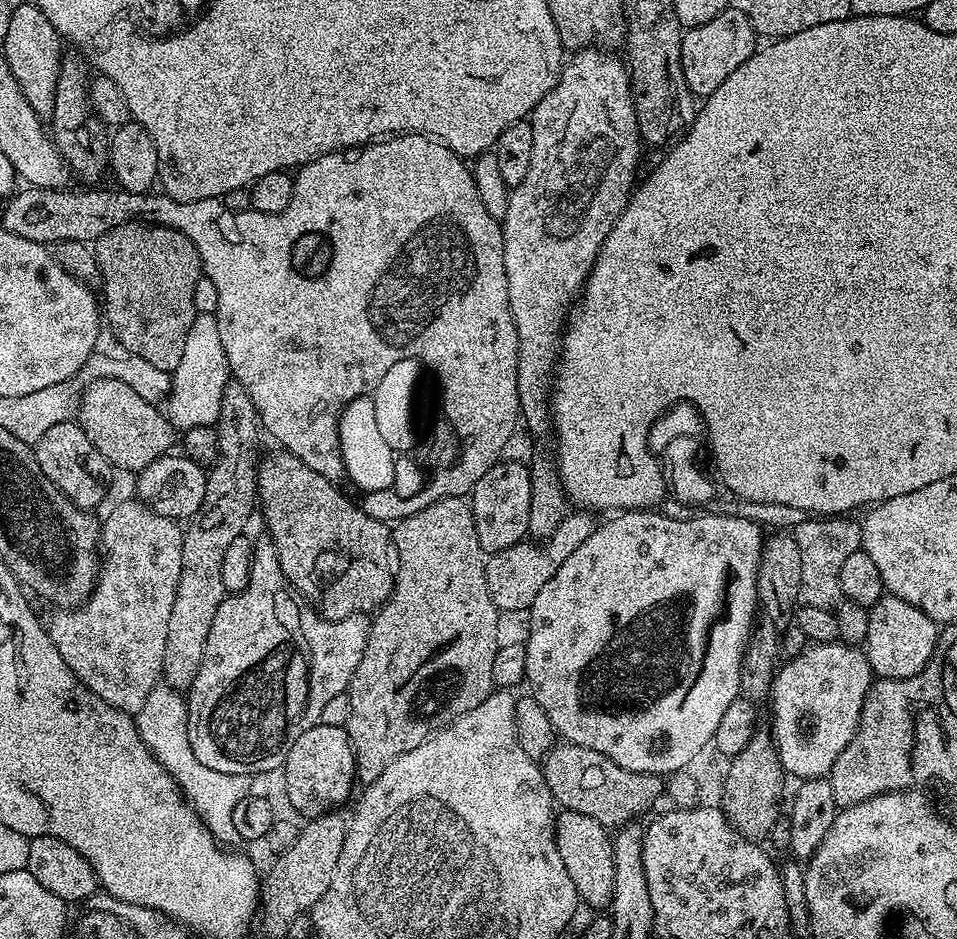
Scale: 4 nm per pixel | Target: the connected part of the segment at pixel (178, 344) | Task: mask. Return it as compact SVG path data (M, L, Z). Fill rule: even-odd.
M133 222L106 230L106 234L94 241L94 251L100 271L98 284L104 287L102 316L107 327L108 324L112 327L117 342L124 347L121 349L129 356L151 362L158 370L175 372L178 362L182 362L186 334L190 334L190 326L198 314L194 306L194 286L198 286L202 269L194 242L178 229L167 228L164 224Z

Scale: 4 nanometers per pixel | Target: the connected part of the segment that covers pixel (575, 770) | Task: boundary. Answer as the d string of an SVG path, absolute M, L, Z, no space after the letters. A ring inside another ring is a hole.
M557 743L544 755L542 767L552 799L563 811L586 814L609 830L633 823L666 792L665 781L652 772L626 770L606 754L577 744Z

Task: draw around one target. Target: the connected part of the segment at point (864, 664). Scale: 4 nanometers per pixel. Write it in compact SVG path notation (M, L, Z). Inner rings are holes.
M837 642L834 644L814 644L809 643L808 649L805 652L797 651L791 658L796 662L796 668L804 668L804 712L808 712L808 716L804 716L804 772L808 772L808 775L804 780L818 779L820 777L827 777L831 772L834 762L838 762L838 756L842 754L842 750L846 750L846 746L856 737L856 731L860 725L860 715L862 714L862 706L864 705L864 699L866 694L872 688L872 682L874 679L874 673L867 655L859 647L851 644L845 644L843 642Z

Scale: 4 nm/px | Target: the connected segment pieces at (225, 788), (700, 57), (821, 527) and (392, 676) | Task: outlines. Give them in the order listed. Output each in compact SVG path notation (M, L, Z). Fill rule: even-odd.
M158 682L150 694L146 694L146 702L142 710L135 713L136 729L146 742L146 746L158 758L158 762L176 780L176 785L184 793L185 800L200 816L200 821L220 841L221 845L232 846L240 840L238 830L234 830L234 806L242 802L252 791L253 777L242 774L222 774L218 770L210 770L210 766L202 766L198 758L194 758L194 750L190 746L188 733L188 702L177 689L166 683Z
M736 6L722 10L718 18L710 18L710 22L702 26L687 29L682 38L682 74L686 74L686 86L692 91L693 96L707 98L714 94L714 90L718 90L718 86L722 86L722 82L726 82L726 78L730 78L730 74L734 74L734 70L738 70L738 66L742 66L742 62L746 62L746 58L752 56L757 47L758 37L752 25L751 15L745 9L743 12Z
M809 518L794 530L798 550L802 550L802 586L799 603L835 609L842 599L842 565L850 554L861 551L861 521L856 518Z
M442 498L426 506L426 510L410 514L410 518L395 525L390 539L394 545L396 584L392 588L392 597L371 617L366 650L362 650L362 662L358 662L358 670L354 670L347 691L350 718L346 731L356 759L356 779L364 786L376 781L378 774L399 757L398 750L406 754L406 750L414 750L414 746L427 738L423 730L414 728L413 719L402 714L403 706L410 704L422 676L454 664L464 676L458 696L464 696L464 688L468 688L468 692L476 692L476 688L480 688L481 694L487 696L494 688L494 658L502 643L502 613L494 606L486 586L486 554L478 542L472 506L467 499Z

